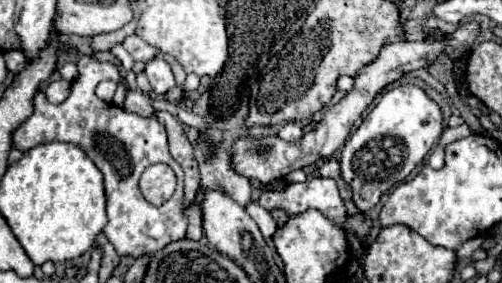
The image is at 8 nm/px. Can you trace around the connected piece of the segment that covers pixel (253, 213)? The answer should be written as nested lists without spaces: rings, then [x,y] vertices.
[[[250,203],[248,207],[246,207],[246,213],[258,223],[258,227],[260,227],[260,231],[262,231],[262,235],[266,237],[266,239],[270,239],[272,235],[274,235],[274,231],[278,229],[278,225],[276,225],[276,221],[272,219],[272,215],[264,209],[264,207],[260,207],[258,203]]]

